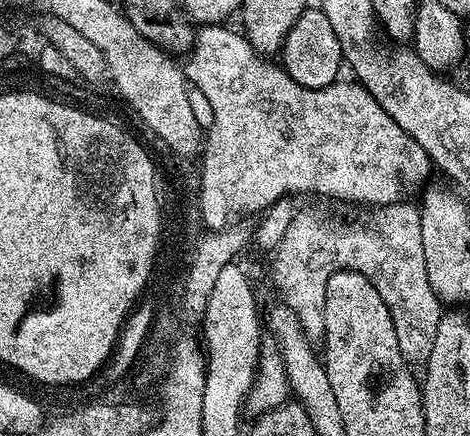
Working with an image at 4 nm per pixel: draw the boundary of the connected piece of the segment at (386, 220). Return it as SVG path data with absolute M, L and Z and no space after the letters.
M407 200L379 209L374 218L374 230L354 222L337 222L322 214L295 213L288 232L273 251L274 286L280 302L296 314L303 332L311 340L326 333L326 289L328 280L338 270L355 270L380 292L380 300L388 304L394 321L402 358L408 364L424 364L432 356L436 328L444 306L428 280L424 264L424 240L420 236L421 209Z

